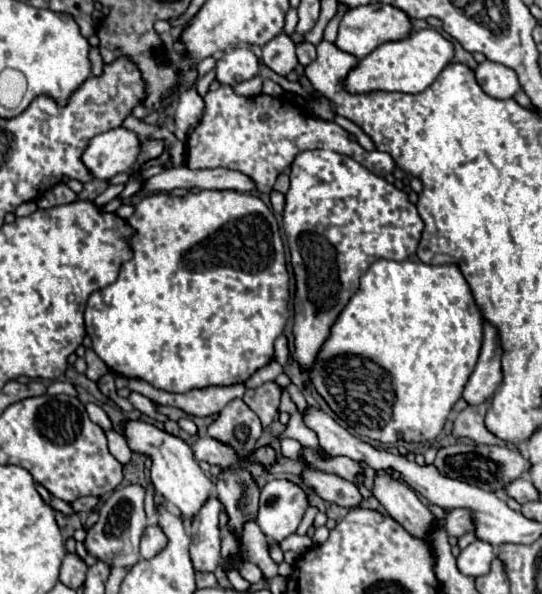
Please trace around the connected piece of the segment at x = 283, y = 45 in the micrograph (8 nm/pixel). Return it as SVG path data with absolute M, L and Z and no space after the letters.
M278 35L262 47L262 63L278 75L288 75L298 65L296 45L290 35Z

